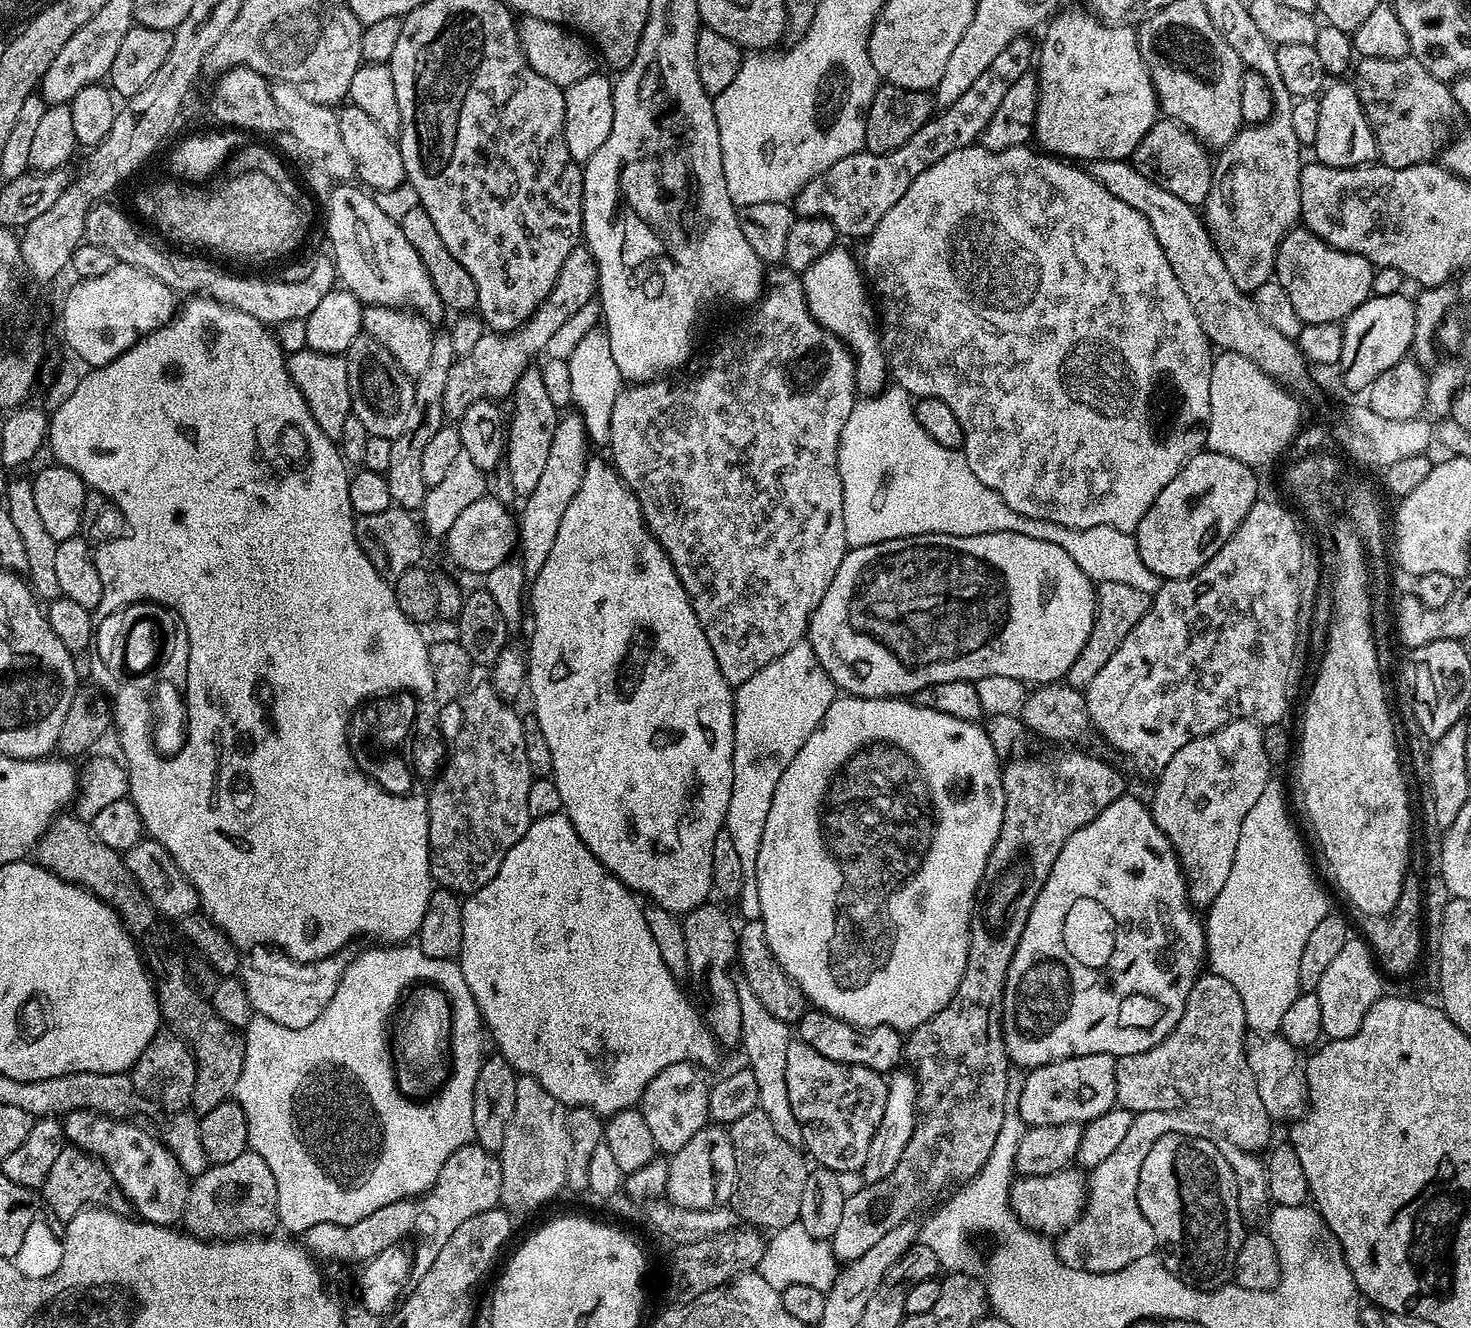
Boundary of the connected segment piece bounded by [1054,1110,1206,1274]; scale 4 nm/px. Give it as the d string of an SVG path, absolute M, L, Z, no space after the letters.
M1146 1110L1133 1115L1130 1130L1126 1130L1126 1138L1097 1167L1091 1169L1086 1176L1086 1199L1084 1210L1066 1231L1055 1237L1056 1257L1061 1264L1070 1270L1086 1270L1094 1274L1110 1274L1114 1270L1122 1270L1130 1266L1130 1262L1138 1262L1138 1258L1146 1258L1157 1251L1154 1230L1150 1230L1150 1222L1146 1222L1146 1214L1140 1212L1138 1206L1138 1174L1142 1170L1142 1162L1146 1162L1146 1154L1154 1147L1154 1142L1162 1138L1162 1134L1190 1134L1203 1136L1206 1129L1192 1116L1183 1112L1167 1112L1166 1110Z

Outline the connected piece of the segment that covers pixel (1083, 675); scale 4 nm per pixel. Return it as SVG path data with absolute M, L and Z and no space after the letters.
M1102 582L1095 585L1096 589L1096 617L1094 626L1090 630L1090 638L1086 638L1086 646L1074 658L1074 666L1070 666L1066 682L1072 688L1086 690L1090 682L1110 662L1110 657L1114 655L1114 650L1122 646L1122 641L1126 639L1126 634L1142 622L1142 614L1146 614L1148 607L1152 605L1152 596L1147 592L1138 590L1138 586L1126 586L1122 582Z

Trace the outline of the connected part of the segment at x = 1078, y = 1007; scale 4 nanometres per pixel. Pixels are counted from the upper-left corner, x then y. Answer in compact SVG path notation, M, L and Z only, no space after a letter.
M1125 794L1106 806L1094 822L1082 826L1082 830L1078 830L1068 839L1066 846L1062 846L1062 854L1058 854L1030 910L1030 918L1026 918L1026 930L1022 930L1018 950L1014 950L1004 987L1004 1045L1009 1061L1015 1067L1017 1064L1023 1070L1031 1070L1075 1056L1110 1054L1119 1058L1126 1054L1142 1054L1142 1050L1158 1046L1158 1042L1162 1042L1162 1038L1169 1036L1174 1026L1178 1026L1178 1018L1182 1018L1186 1010L1186 998L1190 998L1190 990L1206 964L1206 928L1201 917L1199 920L1195 914L1188 899L1188 884L1184 881L1184 871L1180 869L1180 859L1176 857L1166 834L1158 830L1149 805L1135 800L1131 794Z

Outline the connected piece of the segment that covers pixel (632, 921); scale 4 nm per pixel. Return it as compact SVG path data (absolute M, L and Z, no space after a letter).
M563 814L547 816L546 818L538 818L533 820L528 828L527 836L518 838L518 842L510 850L510 854L506 854L506 858L502 858L502 866L498 866L498 874L494 878L490 878L490 882L486 886L482 886L476 892L471 893L470 898L463 901L464 909L462 910L462 950L458 957L460 969L466 978L466 986L470 986L470 994L474 994L474 1002L480 1011L481 1021L486 1029L487 1035L496 1043L495 1051L499 1055L506 1058L506 1062L510 1062L510 1066L519 1075L529 1076L538 1082L542 1082L542 1086L546 1086L546 1090L550 1090L550 1094L554 1094L554 1098L558 1098L558 1102L562 1102L569 1109L573 1108L589 1108L595 1112L599 1112L601 1117L607 1118L613 1116L615 1112L621 1112L627 1108L636 1108L640 1102L640 1096L646 1090L646 1086L650 1082L650 1078L654 1078L654 1074L658 1074L658 1070L666 1070L666 1066L674 1066L683 1060L691 1061L692 1055L696 1055L697 1061L704 1060L708 1056L708 1052L712 1052L718 1048L717 1041L709 1038L707 1035L700 1036L700 1028L702 1032L702 1016L698 1011L697 1005L684 997L684 992L680 989L681 981L677 977L670 974L670 970L666 966L666 962L662 962L662 954L658 954L658 946L654 943L654 937L650 935L650 926L646 926L646 918L644 917L644 908L636 900L632 889L627 888L617 876L612 876L604 868L600 867L598 858L594 858L594 854L590 854L590 850L586 850L586 846L582 842L582 838L578 838L578 830L574 830L574 826L569 822L568 817Z

